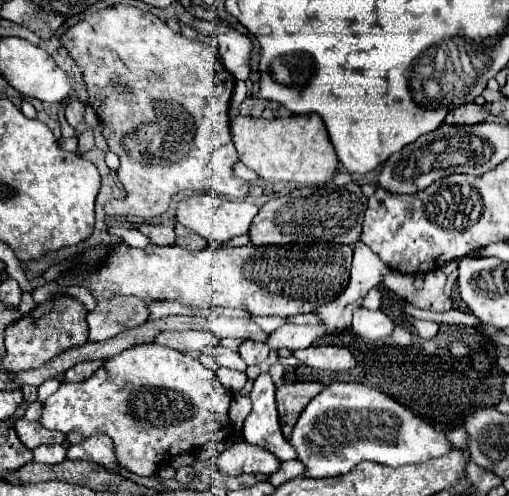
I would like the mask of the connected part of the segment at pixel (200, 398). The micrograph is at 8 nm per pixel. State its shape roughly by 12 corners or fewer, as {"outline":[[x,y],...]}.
{"outline":[[133,346],[43,402],[41,426],[105,432],[117,464],[229,436],[199,360]]}

